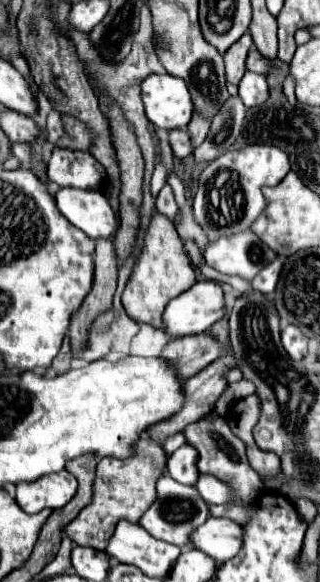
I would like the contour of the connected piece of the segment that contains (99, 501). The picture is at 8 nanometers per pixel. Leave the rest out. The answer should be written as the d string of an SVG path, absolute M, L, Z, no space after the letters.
M142 436L134 444L130 458L124 460L102 458L96 466L92 502L84 510L80 510L80 514L70 524L62 528L62 534L66 534L78 546L104 550L110 536L114 534L118 520L126 518L128 522L138 522L142 514L150 508L152 500L156 498L156 480L160 478L164 466L166 466L166 454L162 446L152 442L148 436Z

